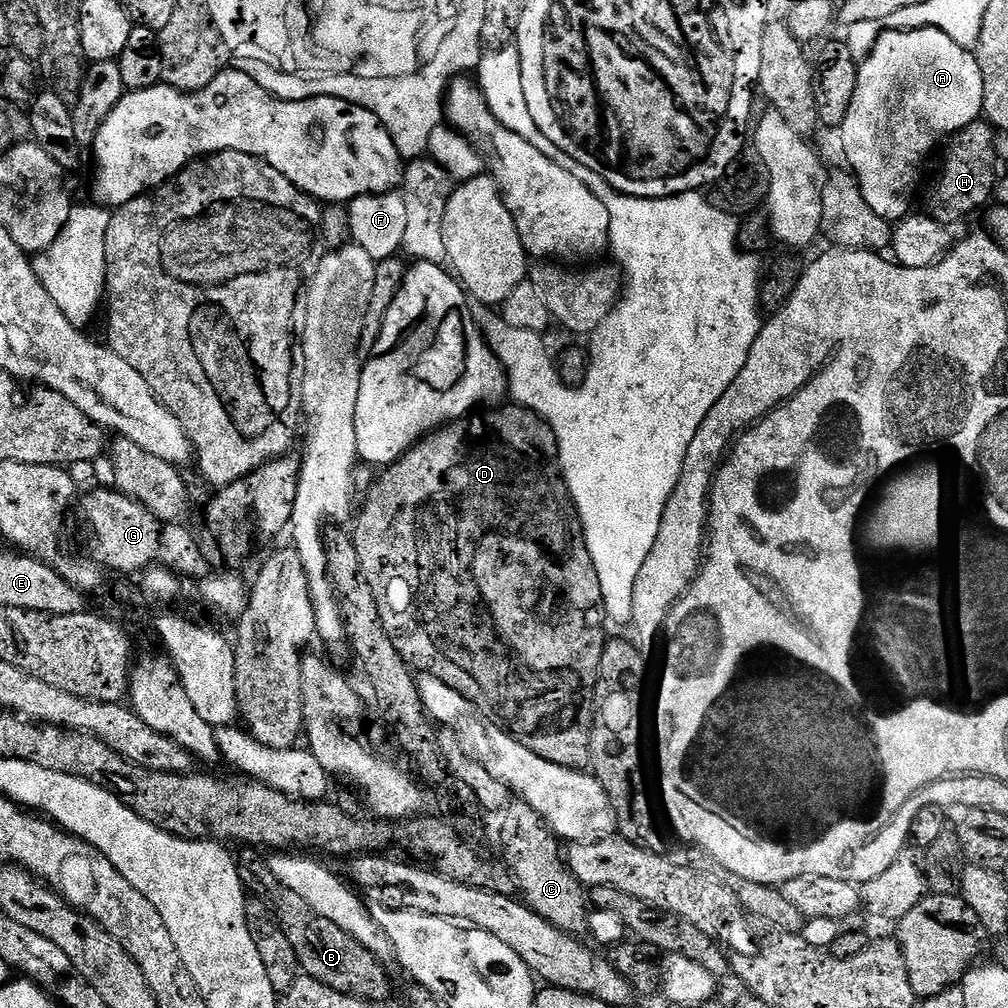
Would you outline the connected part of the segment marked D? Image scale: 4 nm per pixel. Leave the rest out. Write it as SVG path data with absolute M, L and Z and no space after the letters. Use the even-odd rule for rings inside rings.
M515 402L484 411L488 412L481 416L469 414L437 428L435 432L429 432L423 440L413 444L400 459L387 465L381 471L384 472L381 476L375 477L372 487L367 489L365 496L368 497L364 500L364 509L361 510L360 517L359 512L355 517L356 532L351 533L358 560L361 562L361 574L370 584L373 598L378 602L378 614L381 615L386 634L390 634L390 642L394 642L394 650L402 654L409 668L425 676L438 678L438 682L446 682L450 690L458 690L462 698L469 700L493 724L522 742L526 750L538 754L538 758L546 758L546 762L554 762L563 768L584 770L589 767L598 666L602 662L606 643L606 617L598 570L594 570L594 558L590 558L590 550L586 546L586 534L576 503L572 500L568 483L564 481L564 473L560 471L560 451L552 427L534 410L523 408ZM547 584L564 595L564 609L561 610L556 624L547 624L544 620L536 621L540 591Z

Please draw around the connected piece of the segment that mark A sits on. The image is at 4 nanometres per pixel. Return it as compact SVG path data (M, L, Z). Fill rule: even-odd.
M908 28L905 32L885 32L877 38L872 45L870 54L866 59L859 61L858 86L854 86L854 102L850 102L850 110L846 110L846 118L838 129L840 140L844 143L844 156L848 159L847 167L855 176L858 186L862 190L862 198L866 198L866 206L874 210L883 220L899 222L913 211L912 199L916 196L916 187L920 184L920 171L928 160L928 155L936 147L943 145L945 141L961 132L966 126L970 126L981 119L984 110L984 87L982 86L982 70L976 61L975 51L958 46L950 34L942 34L937 28Z

